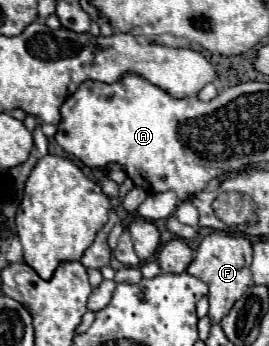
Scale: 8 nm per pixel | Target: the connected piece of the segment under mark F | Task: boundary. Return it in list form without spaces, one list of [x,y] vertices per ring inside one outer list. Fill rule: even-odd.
[[[212,232],[200,242],[194,254],[194,260],[186,272],[208,284],[208,290],[210,290],[208,292],[208,302],[210,302],[208,318],[212,324],[218,324],[230,312],[234,302],[244,294],[244,290],[248,290],[248,286],[252,284],[250,262],[252,262],[252,244],[244,236]]]

